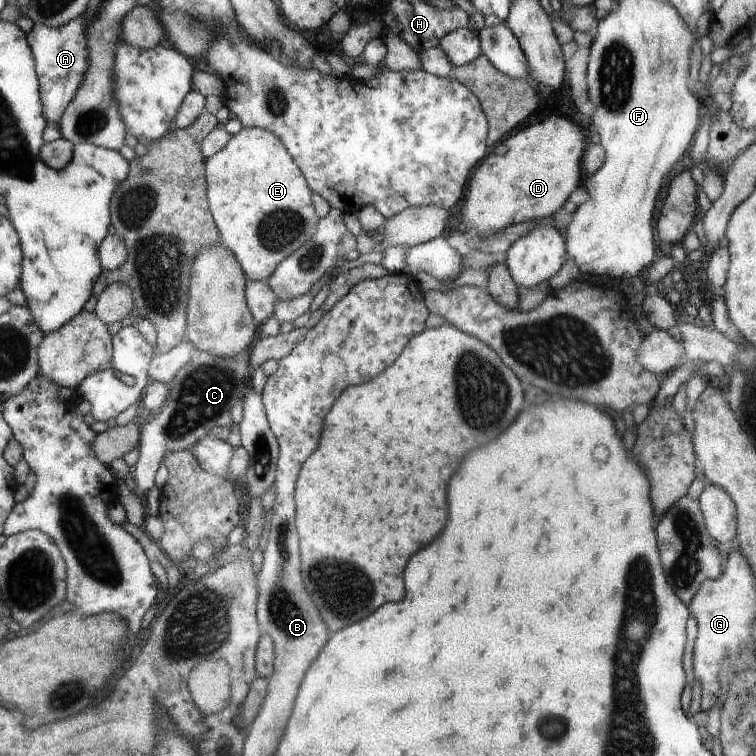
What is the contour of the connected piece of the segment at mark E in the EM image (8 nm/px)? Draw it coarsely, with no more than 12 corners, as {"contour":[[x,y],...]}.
{"contour":[[244,128],[207,158],[208,199],[248,280],[313,238],[281,139]]}

